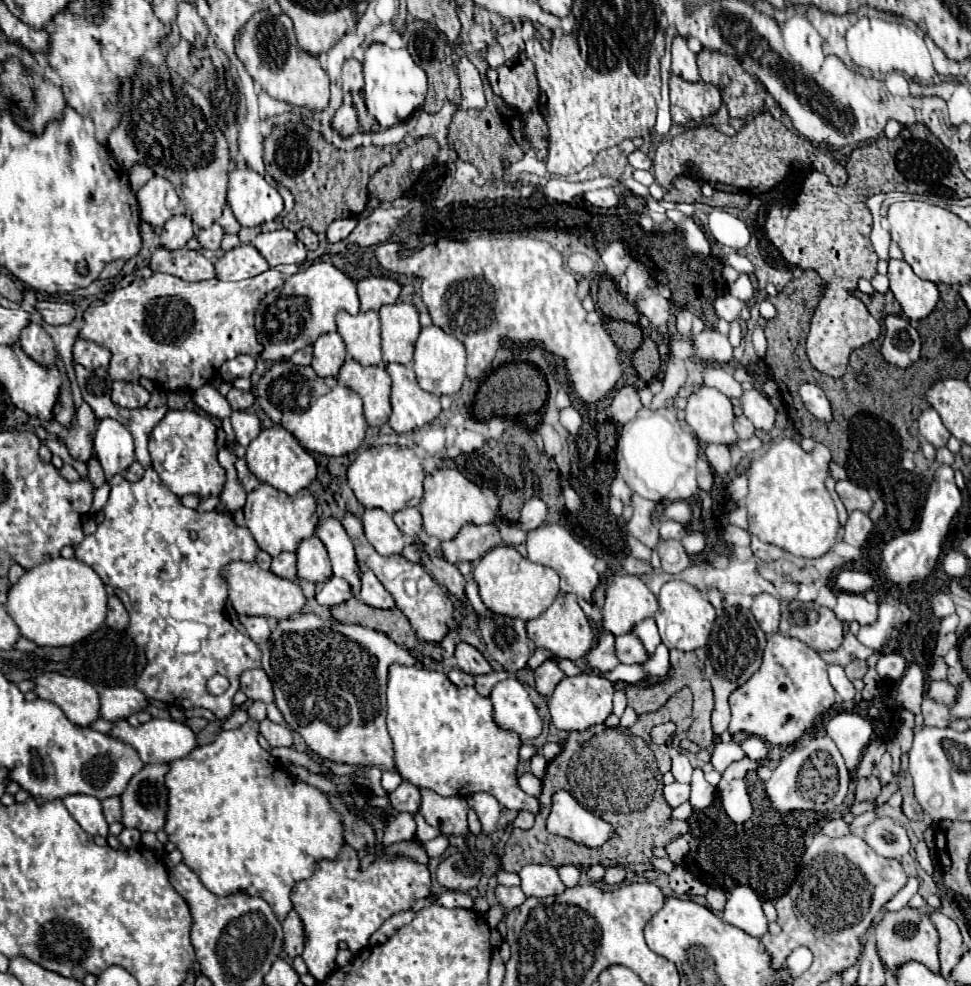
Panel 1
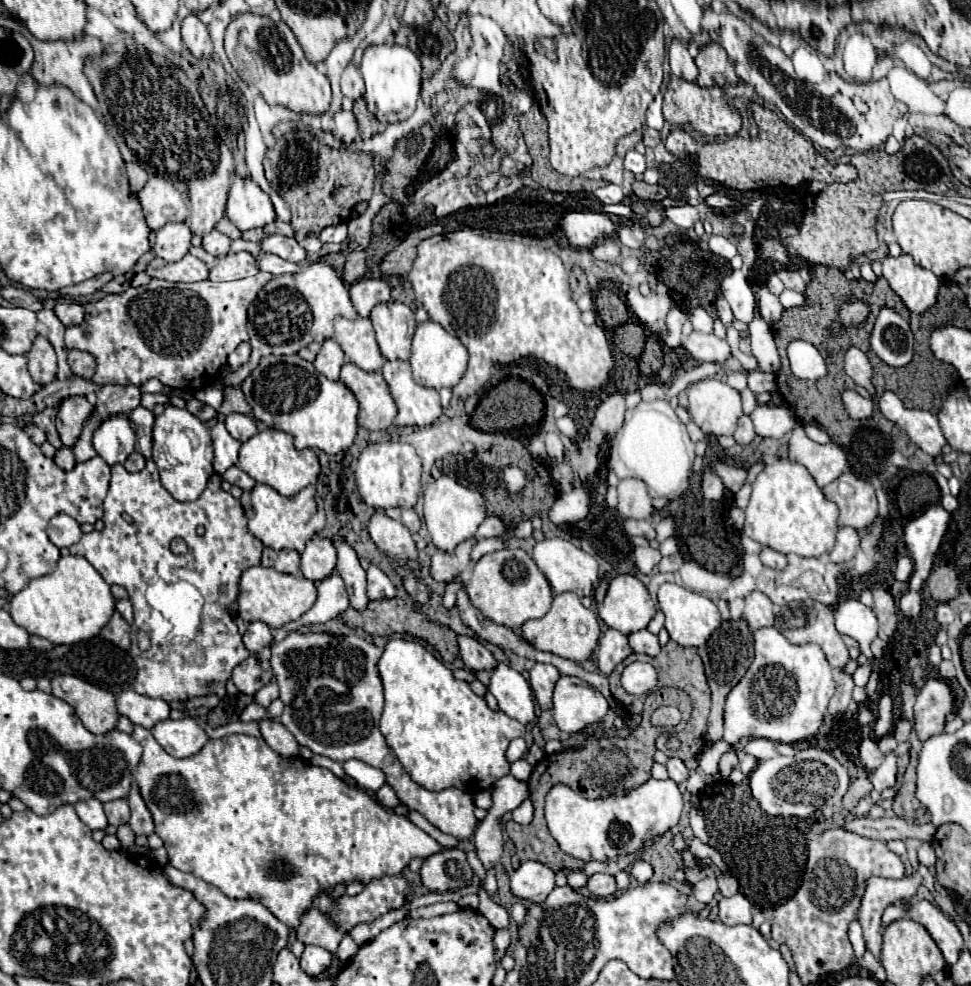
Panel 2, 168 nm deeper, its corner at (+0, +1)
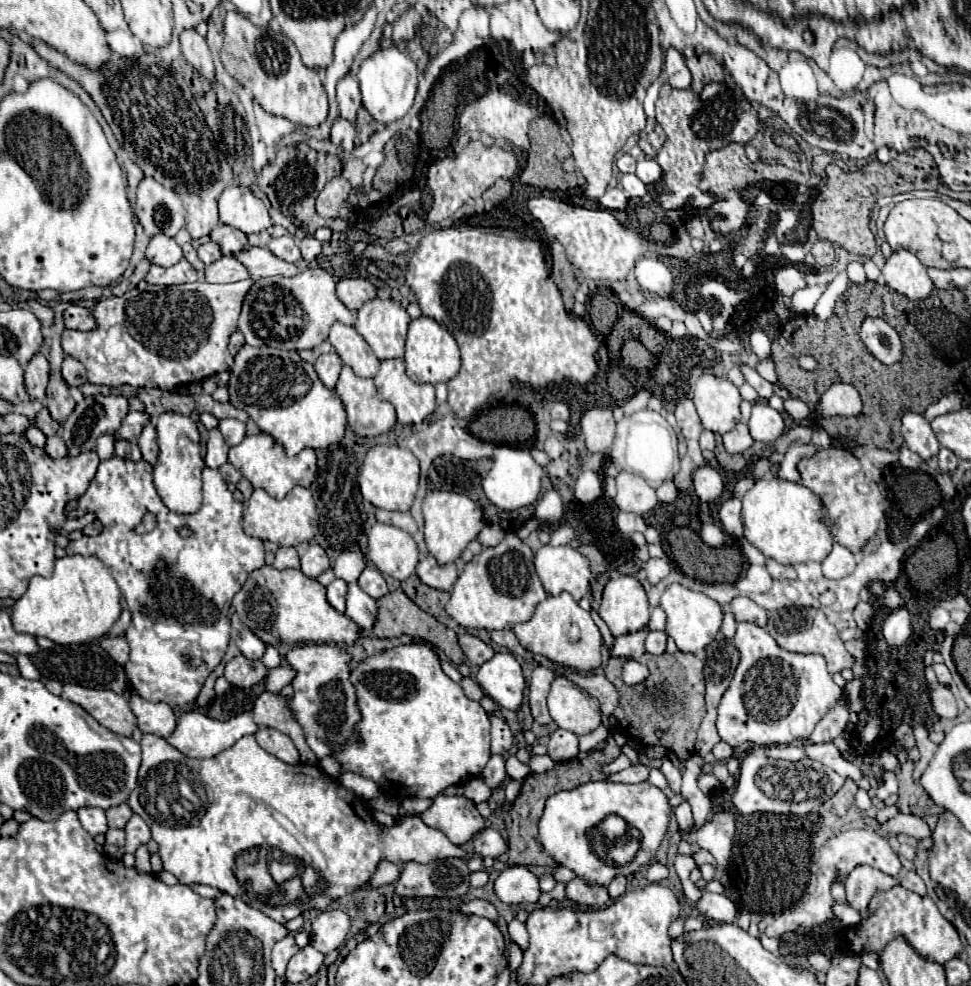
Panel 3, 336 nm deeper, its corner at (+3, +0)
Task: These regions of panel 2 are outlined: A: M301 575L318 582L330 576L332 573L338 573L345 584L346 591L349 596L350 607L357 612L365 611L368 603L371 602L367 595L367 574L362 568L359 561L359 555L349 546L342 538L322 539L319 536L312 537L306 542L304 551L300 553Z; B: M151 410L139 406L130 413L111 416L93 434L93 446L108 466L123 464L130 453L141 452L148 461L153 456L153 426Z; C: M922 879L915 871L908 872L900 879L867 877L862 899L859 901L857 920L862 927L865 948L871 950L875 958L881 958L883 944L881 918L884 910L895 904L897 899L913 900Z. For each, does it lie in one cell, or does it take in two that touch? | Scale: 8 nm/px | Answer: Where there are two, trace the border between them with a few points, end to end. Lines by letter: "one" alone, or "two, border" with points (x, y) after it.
A: two, border (332, 539), (331, 541), (336, 552), (335, 572)
B: two, border (125, 415), (136, 436), (136, 449)
C: one

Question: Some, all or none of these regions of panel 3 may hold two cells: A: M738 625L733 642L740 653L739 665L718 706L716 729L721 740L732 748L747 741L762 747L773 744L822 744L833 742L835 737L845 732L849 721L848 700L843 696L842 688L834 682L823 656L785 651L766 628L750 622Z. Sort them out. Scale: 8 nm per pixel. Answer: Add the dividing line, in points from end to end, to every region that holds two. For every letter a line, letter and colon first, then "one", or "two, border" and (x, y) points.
A: two, border (842, 696), (816, 723), (808, 735), (807, 742)

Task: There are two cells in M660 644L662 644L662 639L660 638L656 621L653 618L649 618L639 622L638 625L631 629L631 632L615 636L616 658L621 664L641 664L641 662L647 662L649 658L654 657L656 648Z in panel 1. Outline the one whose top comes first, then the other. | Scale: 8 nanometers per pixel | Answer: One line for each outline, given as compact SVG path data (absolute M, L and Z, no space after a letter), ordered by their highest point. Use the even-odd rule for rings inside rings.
M649 618L639 622L638 625L631 629L631 632L639 639L640 643L642 643L642 646L647 653L647 657L654 657L656 648L658 645L662 644L656 621L654 621L653 618Z
M632 632L615 636L615 653L621 664L641 664L649 660L642 643Z

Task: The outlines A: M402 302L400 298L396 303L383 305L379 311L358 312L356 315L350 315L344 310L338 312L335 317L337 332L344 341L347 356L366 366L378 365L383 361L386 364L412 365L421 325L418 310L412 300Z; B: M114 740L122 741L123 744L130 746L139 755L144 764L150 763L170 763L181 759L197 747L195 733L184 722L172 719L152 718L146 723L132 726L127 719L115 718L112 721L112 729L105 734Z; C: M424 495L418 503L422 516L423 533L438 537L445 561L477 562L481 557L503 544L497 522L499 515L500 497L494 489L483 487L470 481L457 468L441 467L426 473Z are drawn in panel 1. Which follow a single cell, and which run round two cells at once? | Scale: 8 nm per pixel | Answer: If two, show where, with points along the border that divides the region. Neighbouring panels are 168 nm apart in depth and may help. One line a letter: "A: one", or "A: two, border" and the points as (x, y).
A: two, border (379, 311), (380, 353), (384, 360)
B: one
C: two, border (495, 523), (474, 524), (467, 522), (456, 534), (439, 543)

